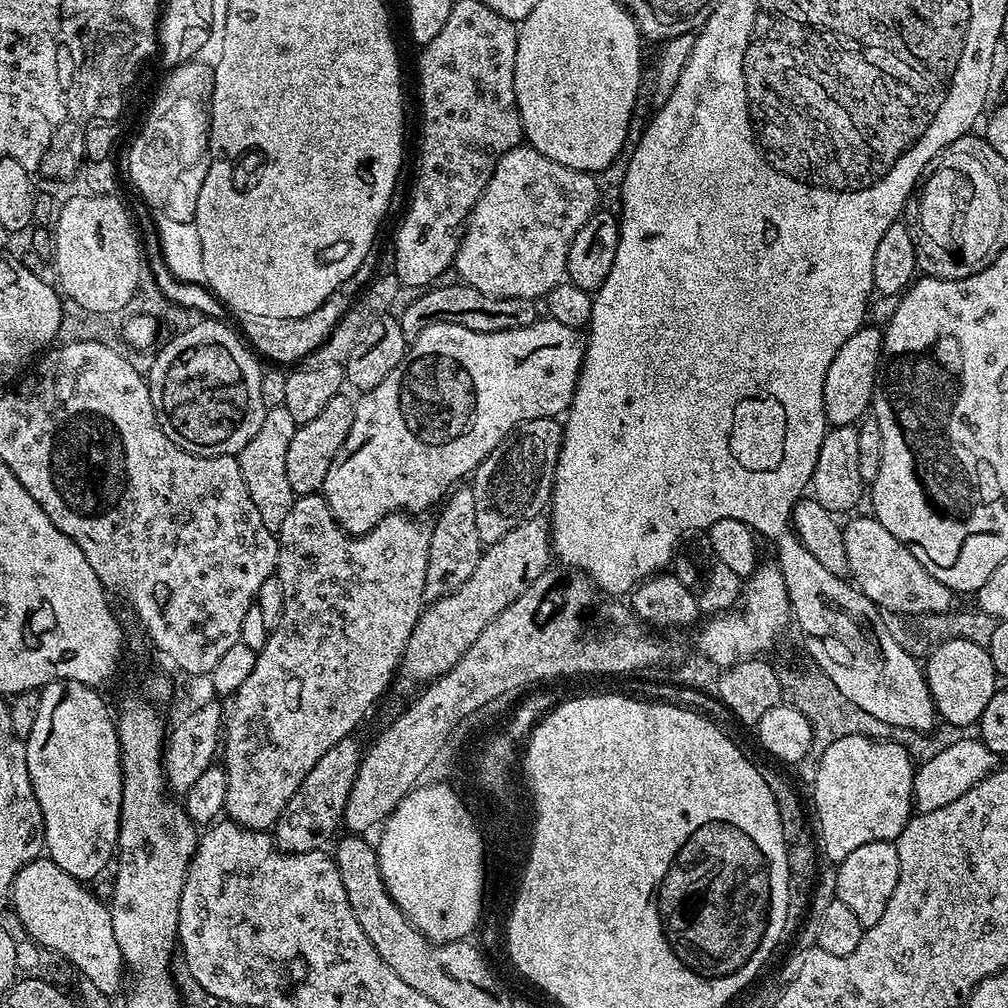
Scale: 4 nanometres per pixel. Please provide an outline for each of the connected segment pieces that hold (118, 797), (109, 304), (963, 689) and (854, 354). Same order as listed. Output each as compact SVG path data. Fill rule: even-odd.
M55 680L39 689L39 693L38 718L34 722L34 730L30 730L30 734L24 740L24 749L26 750L26 766L30 770L30 778L32 779L32 789L38 798L38 806L42 806L46 856L47 859L52 860L58 866L62 866L62 870L66 870L66 874L70 874L75 880L92 882L101 875L99 872L108 863L108 867L113 863L114 853L117 851L120 838L120 803L122 802L124 775L122 774L122 766L120 765L120 739L116 733L116 721L113 713L108 713L108 704L99 696L101 693L97 689L86 686L82 682Z
M117 195L111 196L110 198L105 198L96 196L96 198L90 198L89 196L69 196L64 200L61 217L58 218L56 226L52 230L53 240L55 242L55 254L53 256L52 262L54 265L54 272L56 268L56 276L58 278L58 288L59 291L68 299L68 297L73 301L72 304L81 311L87 312L89 315L100 316L100 314L112 314L123 309L125 311L131 302L131 298L134 294L134 289L137 285L137 275L138 266L144 258L144 251L142 247L141 235L137 230L133 215L124 206L123 202L120 200L121 197Z
M943 639L933 648L936 649L929 654L923 670L932 701L939 709L939 719L945 725L958 727L977 723L980 712L986 710L990 698L998 691L998 677L987 647L969 640Z
M879 327L859 328L842 342L842 350L834 354L834 362L830 362L830 370L826 370L826 386L822 386L824 409L831 427L853 426L869 415L881 359L882 332Z

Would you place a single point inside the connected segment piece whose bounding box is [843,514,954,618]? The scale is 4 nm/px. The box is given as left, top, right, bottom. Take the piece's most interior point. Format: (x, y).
(883, 569)

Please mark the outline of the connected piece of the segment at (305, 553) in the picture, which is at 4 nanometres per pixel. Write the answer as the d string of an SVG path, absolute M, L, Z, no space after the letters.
M313 494L311 496L296 496L290 506L290 514L286 514L286 522L282 522L278 533L278 543L280 545L280 553L276 559L276 570L274 573L275 579L280 579L280 592L284 595L284 609L280 612L280 621L276 624L276 633L269 638L264 644L264 649L261 647L256 653L256 661L254 662L254 670L250 670L250 674L246 678L246 682L242 682L242 686L238 686L238 690L231 697L230 703L232 703L232 709L227 709L226 712L226 723L222 728L222 767L226 774L226 802L224 803L224 812L226 813L227 819L231 820L236 824L240 824L244 828L249 828L250 831L263 832L271 829L278 822L278 818L282 814L282 810L286 810L286 804L290 802L290 798L294 798L294 792L298 790L298 786L302 786L302 778L306 778L306 774L310 774L310 770L314 770L314 762L318 762L318 758L322 758L322 754L326 754L326 750L330 750L330 746L334 746L338 742L342 742L346 737L353 735L357 730L356 727L364 720L364 715L371 710L376 704L376 699L383 694L384 690L389 688L393 683L394 677L397 675L400 667L400 655L404 653L404 647L406 642L410 638L410 634L414 630L414 626L418 622L422 609L425 607L426 599L424 596L424 587L426 586L426 564L427 555L429 553L430 538L431 538L431 527L426 523L423 524L423 519L417 518L412 514L393 514L382 518L382 522L378 522L378 526L374 526L366 534L361 536L352 536L349 532L344 531L340 527L340 523L334 518L334 514L330 510L330 506L324 501L323 495Z

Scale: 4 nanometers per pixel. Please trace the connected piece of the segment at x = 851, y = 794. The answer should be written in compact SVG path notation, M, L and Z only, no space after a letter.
M866 736L839 738L838 742L833 742L827 747L816 766L812 804L816 807L816 824L820 827L818 848L822 856L833 862L839 862L846 858L846 854L854 854L858 846L866 846L866 842L875 840L895 842L900 837L914 812L912 802L914 761L904 745L896 743L895 740L872 739Z

